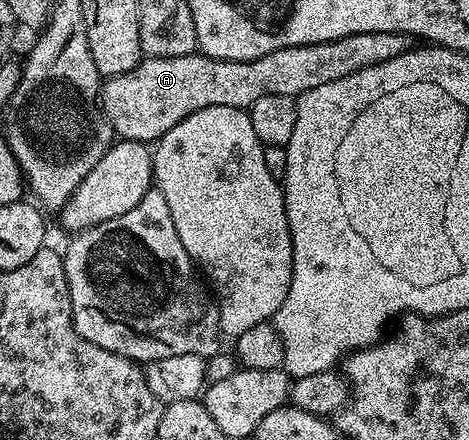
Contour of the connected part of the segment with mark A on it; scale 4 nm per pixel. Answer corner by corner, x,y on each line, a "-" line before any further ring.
373,30
365,34
349,34
345,38
317,42
309,46
285,46
285,50
273,50
273,54
265,54
249,62
229,62
202,54
185,57
148,56
140,59
133,70
120,76
106,77
101,84
99,102
103,113
107,115
107,121
111,123
112,133
118,139
157,142
166,132
173,130
177,122
189,118
189,114
197,110
205,110
209,106
233,106
249,110
253,102
258,102
268,94
298,98
309,90
317,90
317,86
337,82
337,78
349,78
349,74
357,74
357,70
365,70
365,66
377,66
380,62
389,62
389,58
397,58
401,54
410,52
416,44
416,37
406,36
403,32

